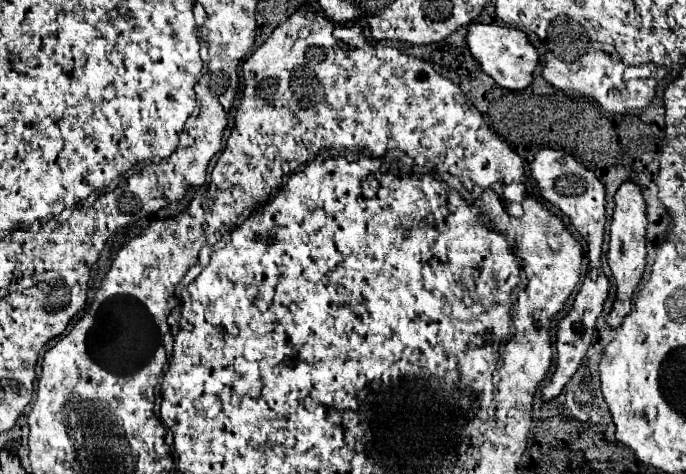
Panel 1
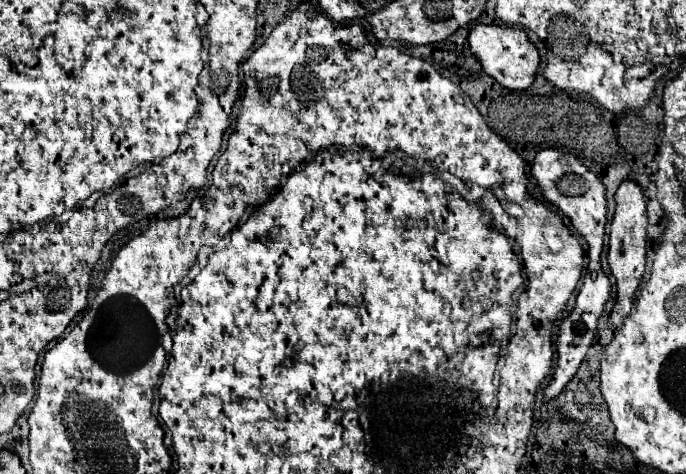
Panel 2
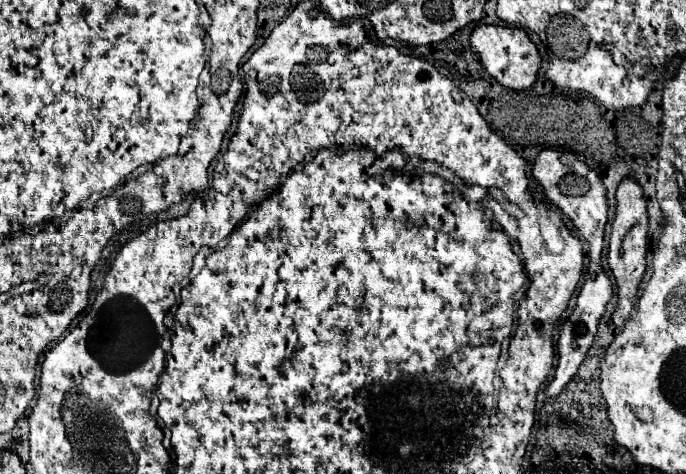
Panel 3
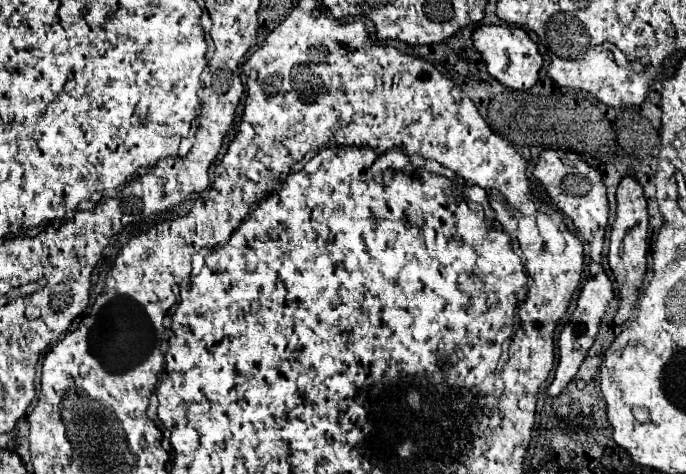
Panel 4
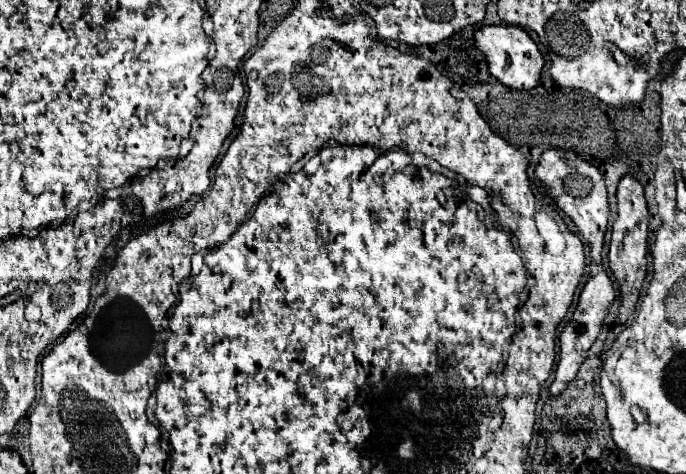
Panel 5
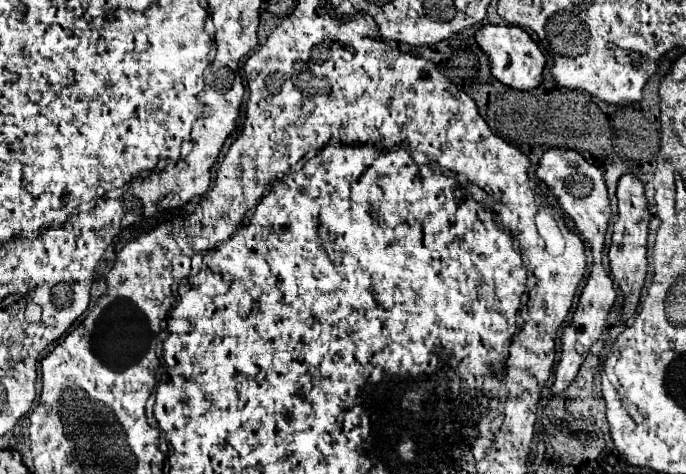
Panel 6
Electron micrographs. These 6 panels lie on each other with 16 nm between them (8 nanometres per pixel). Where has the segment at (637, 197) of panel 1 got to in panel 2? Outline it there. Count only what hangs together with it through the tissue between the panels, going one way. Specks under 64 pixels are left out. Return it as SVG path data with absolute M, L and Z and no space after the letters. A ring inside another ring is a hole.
M624 180L616 192L616 212L612 220L610 230L610 248L608 248L608 266L612 270L612 276L616 278L616 304L612 314L608 316L608 324L620 328L628 312L632 310L634 292L642 280L644 268L646 268L646 202L642 196L642 190L636 182Z

